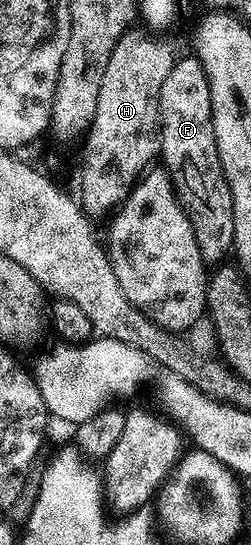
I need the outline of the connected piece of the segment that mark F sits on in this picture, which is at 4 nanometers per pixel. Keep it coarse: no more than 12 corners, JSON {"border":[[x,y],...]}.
{"border":[[194,55],[161,82],[159,150],[204,264],[235,246],[209,82]]}

